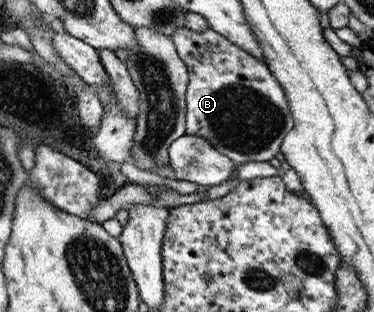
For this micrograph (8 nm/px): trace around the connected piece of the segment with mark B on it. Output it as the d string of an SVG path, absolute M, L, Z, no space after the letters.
M186 27L179 28L171 34L170 39L178 57L185 63L188 74L184 133L203 137L235 165L251 161L268 162L273 158L279 152L282 138L291 130L292 118L283 89L266 65L209 28L203 32L193 32Z

